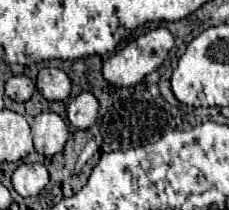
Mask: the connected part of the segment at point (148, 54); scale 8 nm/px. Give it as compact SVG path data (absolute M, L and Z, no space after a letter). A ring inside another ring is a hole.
M166 27L150 29L104 61L104 79L112 85L136 85L158 69L172 47L174 37Z

